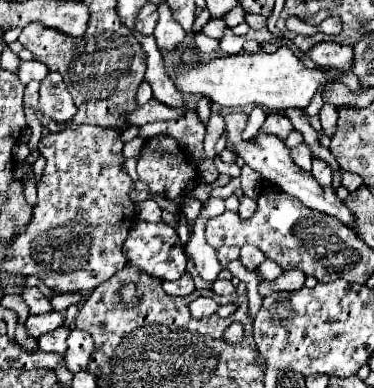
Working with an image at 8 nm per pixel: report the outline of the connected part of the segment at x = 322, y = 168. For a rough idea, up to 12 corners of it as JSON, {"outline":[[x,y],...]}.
{"outline":[[313,159],[311,175],[321,187],[331,187],[331,167]]}

